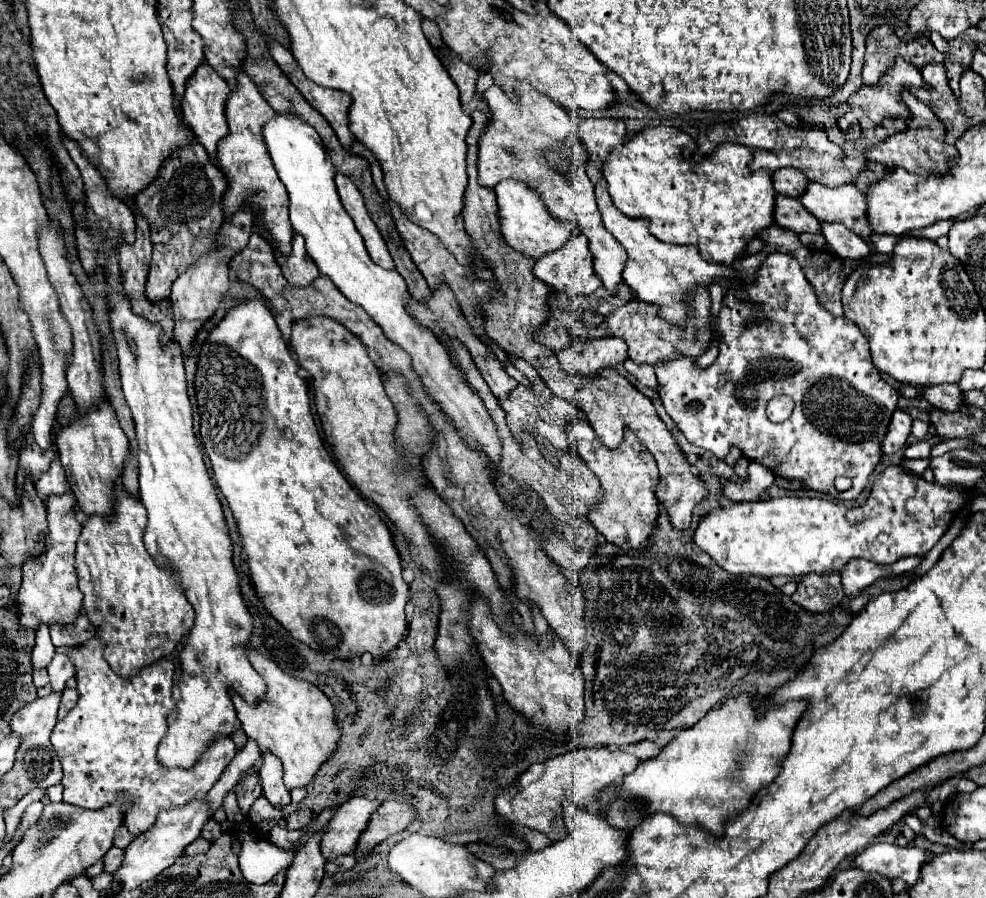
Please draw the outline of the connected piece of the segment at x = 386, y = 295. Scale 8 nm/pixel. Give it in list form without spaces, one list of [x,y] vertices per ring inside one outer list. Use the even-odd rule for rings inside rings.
[[[275,114],[263,124],[263,138],[271,154],[273,166],[289,192],[289,216],[295,232],[303,234],[307,254],[317,264],[319,272],[329,276],[341,294],[363,306],[365,312],[383,328],[385,336],[397,342],[413,358],[413,368],[421,376],[425,390],[443,408],[447,418],[457,426],[457,430],[467,440],[469,448],[483,450],[493,464],[499,462],[501,442],[495,432],[495,424],[487,414],[479,396],[467,386],[459,370],[453,366],[445,346],[431,334],[429,328],[421,326],[407,310],[407,284],[395,270],[385,270],[377,266],[363,244],[361,234],[353,226],[351,216],[345,212],[333,176],[335,166],[323,150],[321,138],[311,124],[303,122],[293,114]]]

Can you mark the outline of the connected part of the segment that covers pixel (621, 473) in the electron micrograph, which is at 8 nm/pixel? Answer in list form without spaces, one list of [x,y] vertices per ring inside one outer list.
[[[573,418],[569,434],[573,438],[575,450],[581,454],[591,472],[599,478],[603,490],[601,498],[589,510],[591,524],[605,540],[621,548],[643,548],[657,518],[657,466],[651,460],[651,454],[645,452],[635,434],[631,434],[629,430],[615,450],[603,446],[603,442],[599,442],[593,428],[583,418]]]

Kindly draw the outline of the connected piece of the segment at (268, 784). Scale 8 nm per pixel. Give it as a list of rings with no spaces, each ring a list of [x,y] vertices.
[[[263,754],[263,764],[259,768],[259,778],[263,786],[263,796],[275,806],[281,808],[291,802],[291,794],[283,784],[281,762],[273,754]]]

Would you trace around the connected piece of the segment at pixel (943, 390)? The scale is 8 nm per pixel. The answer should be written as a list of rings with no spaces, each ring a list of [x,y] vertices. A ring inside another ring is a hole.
[[[955,384],[925,386],[925,388],[921,388],[921,394],[931,406],[935,406],[939,410],[957,410],[965,404],[961,398],[961,390]]]

